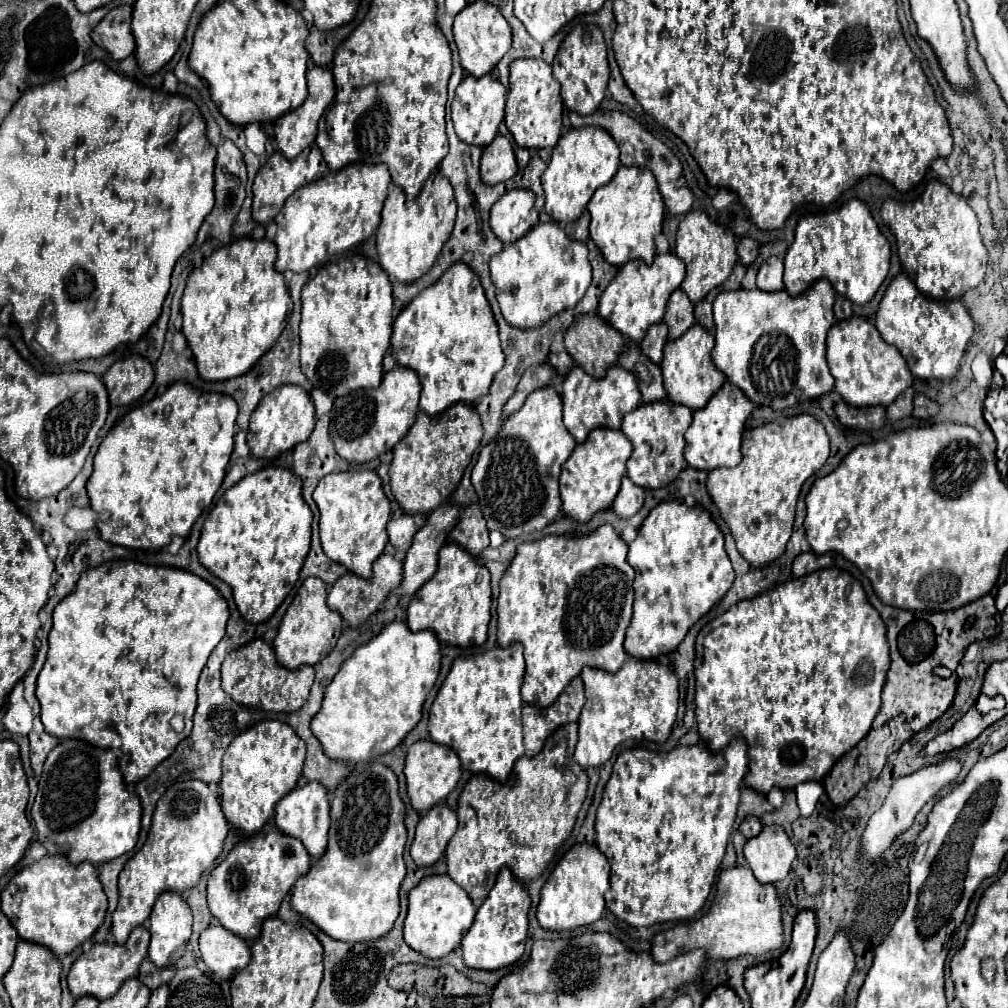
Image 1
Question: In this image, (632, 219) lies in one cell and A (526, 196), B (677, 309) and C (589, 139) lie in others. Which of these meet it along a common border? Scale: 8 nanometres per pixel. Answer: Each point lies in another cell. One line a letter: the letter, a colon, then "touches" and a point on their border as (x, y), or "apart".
A: apart
B: apart
C: touches (602, 186)

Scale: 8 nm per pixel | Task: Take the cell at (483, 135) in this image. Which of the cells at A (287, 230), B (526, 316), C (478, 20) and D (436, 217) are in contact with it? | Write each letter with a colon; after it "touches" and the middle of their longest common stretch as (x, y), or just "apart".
A: apart
B: apart
C: touches (478, 76)
D: apart

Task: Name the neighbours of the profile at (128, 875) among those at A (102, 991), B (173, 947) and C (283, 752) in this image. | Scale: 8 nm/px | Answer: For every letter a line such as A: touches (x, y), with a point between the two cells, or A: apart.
A: touches (128, 936)
B: touches (157, 899)
C: touches (223, 811)

